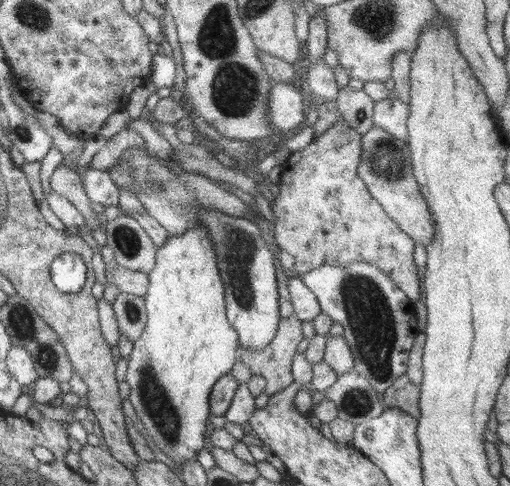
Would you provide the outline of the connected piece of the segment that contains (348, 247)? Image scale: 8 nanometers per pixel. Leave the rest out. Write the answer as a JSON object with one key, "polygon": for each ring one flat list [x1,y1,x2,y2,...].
{"polygon":[[345,121,336,122,331,125,324,133,321,133,316,139,313,139,312,143,305,149,291,153,287,158,285,167,281,173,279,180,279,196,274,200,274,204,271,204,275,217,275,243,276,251,286,251,290,255,294,256,293,271,297,276,304,275,321,265,336,265,340,267,348,266,352,262,365,261,375,265,378,269,381,269,407,296,411,299,412,303,420,299,420,281,418,280,418,270,414,263,414,244,415,241,404,231,398,227,398,224,384,211,384,208,378,203,366,189,366,184,363,179,357,174,357,167,360,163,360,156,362,153,361,147,361,134,355,129,352,129]]}

